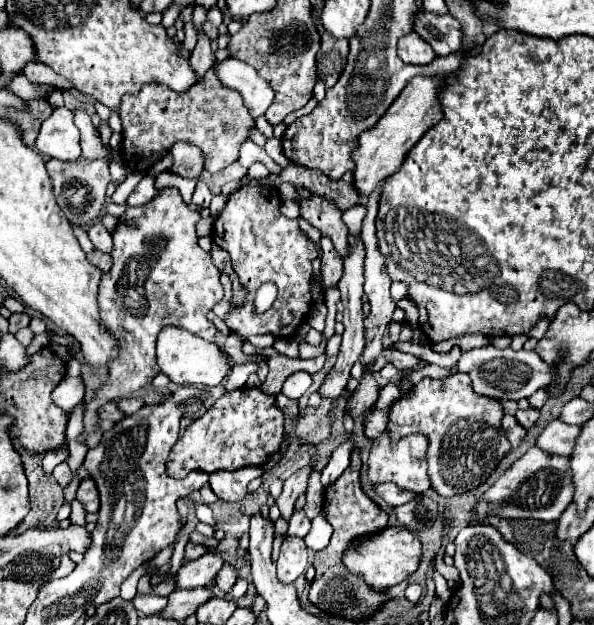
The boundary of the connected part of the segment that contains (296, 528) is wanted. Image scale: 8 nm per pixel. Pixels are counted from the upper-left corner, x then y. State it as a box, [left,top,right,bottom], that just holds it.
[288,510,310,538]

